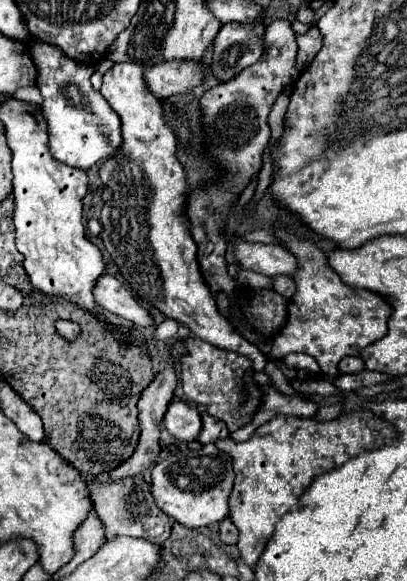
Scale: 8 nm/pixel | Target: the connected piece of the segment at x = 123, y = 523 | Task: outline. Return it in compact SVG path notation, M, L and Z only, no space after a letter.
M143 476L125 478L119 482L87 478L87 484L89 484L89 494L93 500L93 506L105 524L107 540L111 540L115 536L133 536L133 538L145 538L155 544L163 544L169 538L173 520L167 518L167 514L163 514L163 510L159 510L159 506L153 500L153 494L149 490L149 484L143 480Z

